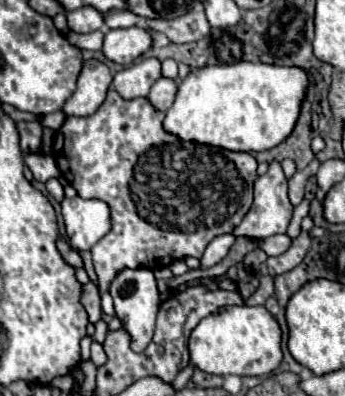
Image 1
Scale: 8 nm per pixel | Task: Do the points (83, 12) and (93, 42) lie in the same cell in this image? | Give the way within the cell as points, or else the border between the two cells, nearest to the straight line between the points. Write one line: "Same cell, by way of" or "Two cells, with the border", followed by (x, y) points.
Two cells, with the border (71, 30), (76, 33), (86, 34), (91, 33), (92, 31), (97, 31), (98, 29), (104, 29)

